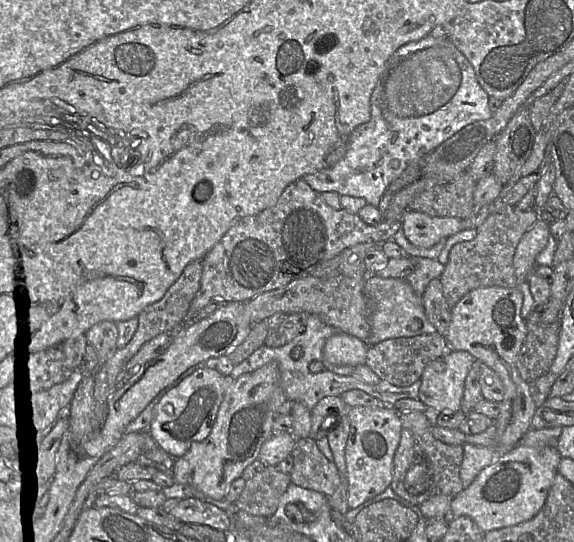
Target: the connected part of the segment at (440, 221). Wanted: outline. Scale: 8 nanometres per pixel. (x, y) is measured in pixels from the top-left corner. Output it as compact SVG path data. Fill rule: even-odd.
M415 210L406 211L401 223L409 242L422 248L431 248L442 239L467 229L467 219L429 216Z

